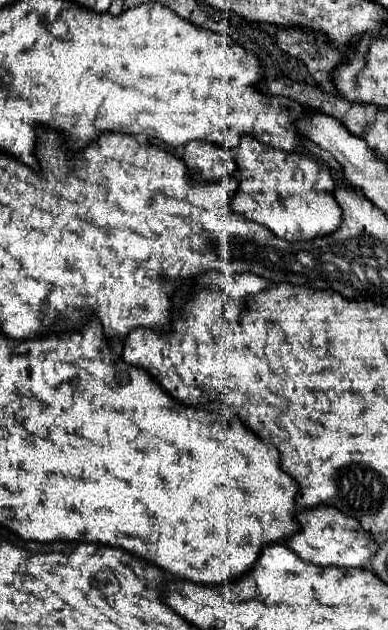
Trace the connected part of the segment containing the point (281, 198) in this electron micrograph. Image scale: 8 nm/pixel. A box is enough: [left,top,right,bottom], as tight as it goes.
[231,136,341,242]

